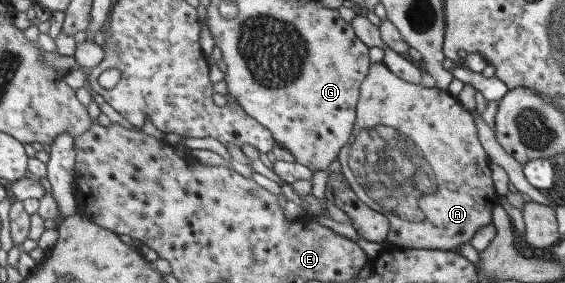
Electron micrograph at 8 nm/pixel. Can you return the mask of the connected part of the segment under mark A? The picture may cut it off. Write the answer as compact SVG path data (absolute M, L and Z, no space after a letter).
M373 63L370 66L368 75L362 82L360 97L356 104L356 119L353 127L353 134L349 141L340 148L338 160L342 166L342 173L350 184L352 191L369 208L388 216L390 229L385 240L407 248L439 249L457 252L458 246L470 243L471 236L482 226L492 222L492 210L498 204L498 194L492 181L492 172L487 153L479 142L477 127L473 121L470 111L464 109L458 99L448 91L442 91L437 87L424 87L421 84L413 84L393 74L384 63Z

